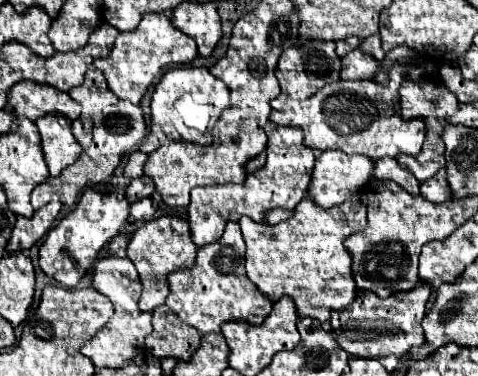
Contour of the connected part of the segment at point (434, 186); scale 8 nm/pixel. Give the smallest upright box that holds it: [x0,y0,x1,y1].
[420,169,450,203]

